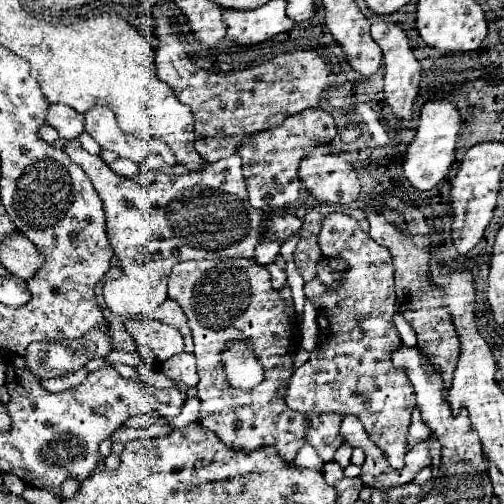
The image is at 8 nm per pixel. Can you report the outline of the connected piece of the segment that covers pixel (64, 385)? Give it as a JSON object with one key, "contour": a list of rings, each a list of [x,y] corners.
{"contour":[[[80,369],[80,371],[72,373],[72,375],[64,375],[60,378],[42,380],[41,384],[47,391],[58,393],[58,391],[65,391],[66,389],[70,389],[70,387],[80,385],[80,383],[86,379],[86,375],[88,375],[88,371],[86,371],[86,369]]]}

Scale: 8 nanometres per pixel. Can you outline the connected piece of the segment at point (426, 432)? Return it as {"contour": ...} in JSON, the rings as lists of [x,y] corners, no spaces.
{"contour":[[[418,406],[414,408],[414,415],[412,415],[412,425],[410,425],[410,431],[408,431],[408,449],[412,449],[414,445],[426,441],[430,437],[430,429],[424,425],[422,417],[420,417],[420,411]]]}

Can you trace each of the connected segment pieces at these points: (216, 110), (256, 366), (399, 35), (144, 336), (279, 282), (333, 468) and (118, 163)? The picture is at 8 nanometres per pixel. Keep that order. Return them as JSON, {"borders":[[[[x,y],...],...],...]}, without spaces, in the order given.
{"borders":[[[[166,17],[158,19],[156,25],[156,39],[158,39],[158,75],[164,83],[168,83],[180,103],[186,103],[192,107],[194,119],[196,119],[196,151],[204,157],[206,163],[214,163],[220,159],[226,159],[234,155],[240,147],[240,141],[248,135],[266,131],[270,127],[280,125],[286,117],[296,115],[308,107],[318,109],[326,89],[328,89],[328,67],[322,61],[322,57],[316,51],[296,51],[296,53],[284,53],[274,59],[270,59],[266,65],[258,65],[244,71],[232,71],[232,73],[212,73],[206,69],[200,69],[194,59],[188,59],[184,53],[184,47],[174,33],[174,27],[168,23]]],[[[230,343],[222,357],[227,382],[232,388],[250,390],[262,381],[262,365],[250,355],[248,343]]],[[[376,21],[372,25],[370,35],[378,43],[378,47],[384,55],[384,99],[398,119],[410,119],[412,105],[416,101],[416,91],[420,87],[420,73],[422,73],[422,67],[412,53],[410,41],[408,41],[406,33],[400,29],[400,25],[386,23],[386,21]]],[[[132,319],[127,331],[132,335],[144,363],[160,365],[168,357],[184,351],[184,339],[180,331],[156,319]]],[[[278,255],[278,257],[274,259],[274,263],[270,263],[266,269],[268,269],[270,275],[272,275],[272,287],[274,287],[274,289],[280,289],[280,287],[286,283],[286,261]]],[[[328,461],[328,463],[324,463],[322,473],[324,473],[324,481],[326,481],[328,485],[334,485],[340,477],[344,477],[342,467],[340,467],[336,461]]],[[[118,157],[116,161],[112,161],[110,167],[112,167],[112,171],[114,171],[116,175],[120,175],[120,177],[132,177],[132,175],[138,171],[138,165],[136,165],[134,161],[120,159],[120,157]]]]}

